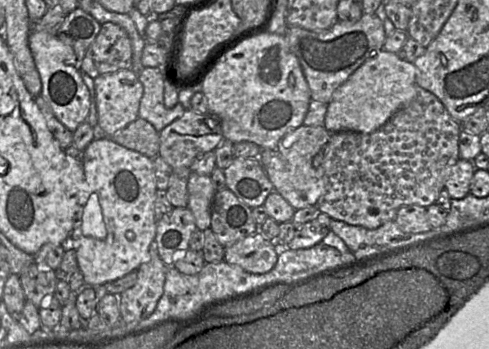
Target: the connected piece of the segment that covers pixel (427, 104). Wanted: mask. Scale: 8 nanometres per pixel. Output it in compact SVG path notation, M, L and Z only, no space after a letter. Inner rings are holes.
M416 84L416 92L410 103L398 110L382 127L371 133L360 133L354 131L332 132L327 144L324 147L323 157L323 180L324 192L318 199L317 206L320 212L330 216L335 220L344 221L351 225L363 226L368 229L374 229L387 221L394 221L397 211L404 205L419 205L425 208L435 203L440 191L444 188L445 180L451 167L459 159L459 134L461 124L454 120L444 105L431 92L421 88Z

